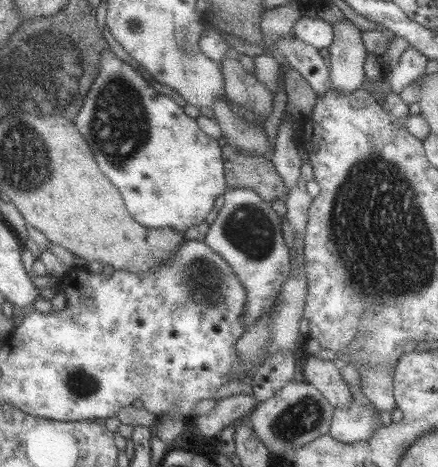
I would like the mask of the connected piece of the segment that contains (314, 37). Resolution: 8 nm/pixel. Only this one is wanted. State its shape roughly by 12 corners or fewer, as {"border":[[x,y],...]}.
{"border":[[302,16],[294,23],[296,39],[319,52],[334,34],[318,17]]}

